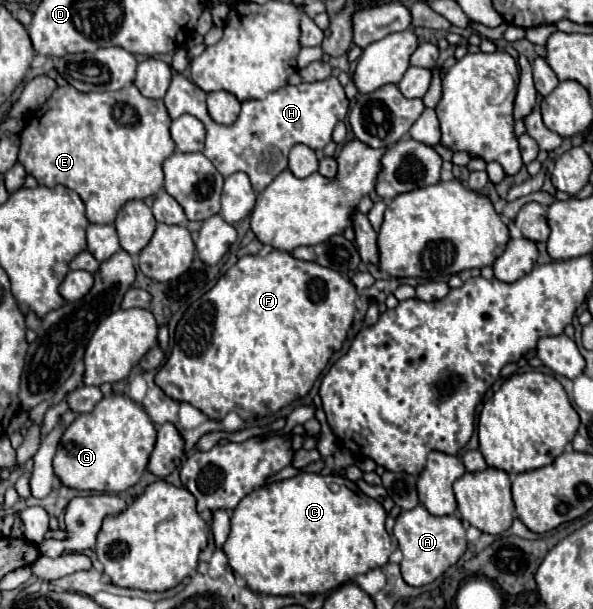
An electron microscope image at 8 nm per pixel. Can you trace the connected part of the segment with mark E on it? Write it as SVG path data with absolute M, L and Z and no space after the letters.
M72 85L58 87L52 97L38 107L26 121L20 133L18 161L40 185L54 187L56 183L76 191L86 207L86 217L92 223L114 223L118 209L130 199L146 199L156 195L164 185L162 163L176 151L170 137L170 115L162 99L144 97L136 85L104 93L80 93Z

